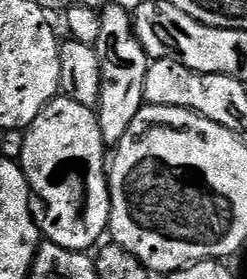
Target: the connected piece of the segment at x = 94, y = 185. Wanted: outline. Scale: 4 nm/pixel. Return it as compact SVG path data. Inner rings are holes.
M59 96L46 105L44 112L36 116L24 133L26 139L22 145L20 165L26 173L26 183L30 185L30 213L38 223L39 231L45 241L60 244L60 248L93 251L103 241L101 238L107 237L110 228L108 147L102 139L97 113L74 98Z

